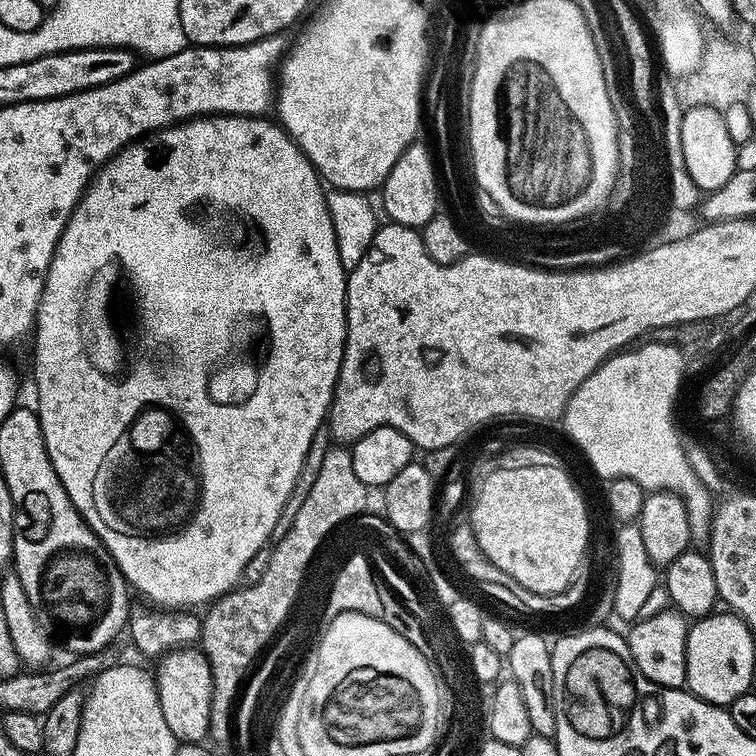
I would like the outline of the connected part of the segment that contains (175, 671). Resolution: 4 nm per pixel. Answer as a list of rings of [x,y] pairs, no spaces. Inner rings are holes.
[[[192,646],[177,648],[175,652],[169,652],[163,657],[159,664],[160,669],[155,669],[154,679],[162,706],[162,718],[166,718],[168,732],[185,744],[207,741],[208,731],[213,731],[214,728],[214,705],[212,675],[203,651]]]

